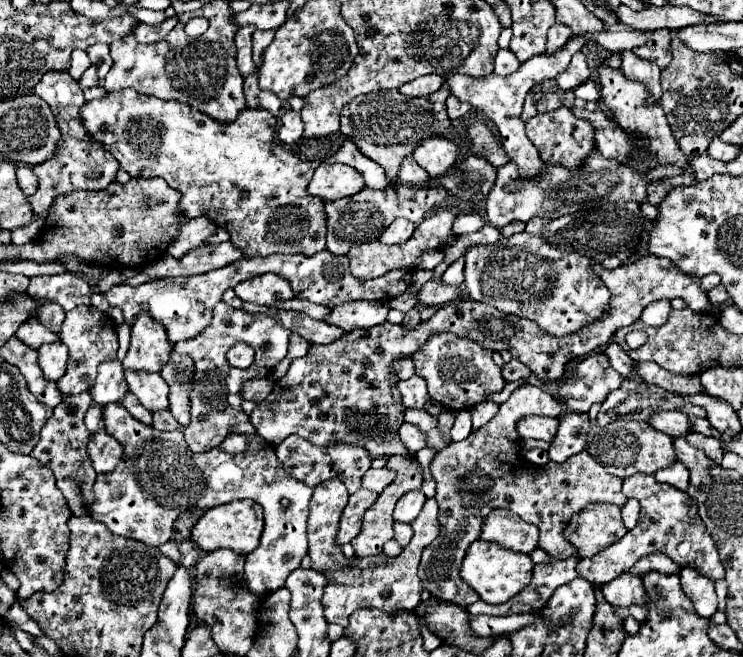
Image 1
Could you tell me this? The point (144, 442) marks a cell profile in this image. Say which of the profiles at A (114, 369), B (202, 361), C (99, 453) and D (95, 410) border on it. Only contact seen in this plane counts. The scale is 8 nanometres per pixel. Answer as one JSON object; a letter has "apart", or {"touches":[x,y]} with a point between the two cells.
{"A":{"touches":[110,403]},"B":{"touches":[188,445]},"C":{"touches":[122,451]},"D":{"touches":[102,418]}}

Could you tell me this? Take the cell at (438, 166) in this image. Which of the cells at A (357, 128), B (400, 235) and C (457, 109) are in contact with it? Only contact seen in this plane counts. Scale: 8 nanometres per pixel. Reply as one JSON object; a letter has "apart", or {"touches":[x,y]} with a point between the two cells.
{"A":{"touches":[427,137]},"B":"apart","C":"apart"}

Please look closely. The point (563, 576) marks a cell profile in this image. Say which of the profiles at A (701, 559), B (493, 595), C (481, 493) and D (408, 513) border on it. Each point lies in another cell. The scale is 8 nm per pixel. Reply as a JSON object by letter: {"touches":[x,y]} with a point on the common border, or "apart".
{"A":{"touches":[576,569]},"B":{"touches":[513,596]},"C":{"touches":[563,558]},"D":"apart"}

